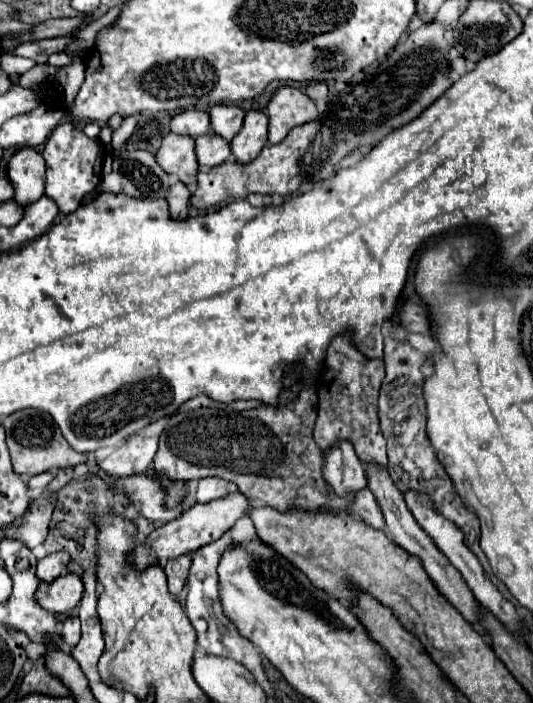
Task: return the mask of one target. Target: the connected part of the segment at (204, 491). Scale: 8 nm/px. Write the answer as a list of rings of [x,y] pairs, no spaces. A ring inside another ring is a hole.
[[[202,478],[198,482],[198,492],[196,492],[196,500],[206,504],[212,500],[220,500],[226,498],[228,494],[234,494],[238,488],[232,482],[226,482],[222,478]]]

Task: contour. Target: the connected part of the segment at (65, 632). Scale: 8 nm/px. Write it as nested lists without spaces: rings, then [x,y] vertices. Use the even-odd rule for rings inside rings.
[[[68,618],[64,620],[62,624],[62,638],[64,638],[64,644],[68,648],[74,648],[80,640],[80,620],[78,618]]]

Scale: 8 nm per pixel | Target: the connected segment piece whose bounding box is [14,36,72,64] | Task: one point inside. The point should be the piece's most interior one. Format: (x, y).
(39, 50)

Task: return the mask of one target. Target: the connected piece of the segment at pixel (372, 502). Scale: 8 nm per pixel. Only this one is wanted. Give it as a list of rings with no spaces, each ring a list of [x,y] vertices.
[[[364,488],[356,494],[354,502],[348,506],[348,510],[360,518],[362,522],[366,522],[368,526],[372,528],[386,528],[386,522],[384,522],[384,516],[382,516],[382,510],[374,498],[374,494],[370,492],[370,488]]]

